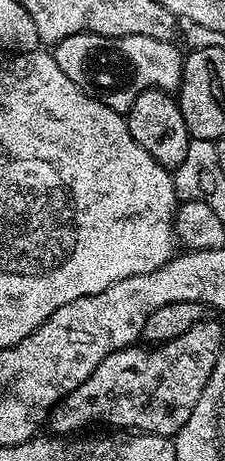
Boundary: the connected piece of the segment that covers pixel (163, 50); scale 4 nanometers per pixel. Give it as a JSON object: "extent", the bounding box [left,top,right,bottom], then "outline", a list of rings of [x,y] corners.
{"extent":[54,35,185,113],"outline":[[[71,35],[55,44],[54,54],[58,61],[58,69],[74,81],[74,85],[83,87],[89,93],[101,93],[115,81],[115,71],[125,67],[128,72],[117,81],[116,87],[124,95],[103,96],[102,101],[110,109],[121,113],[127,112],[132,106],[133,93],[142,91],[175,92],[182,81],[185,52],[176,48],[175,42],[141,35],[121,35],[109,37],[106,35]]]}

